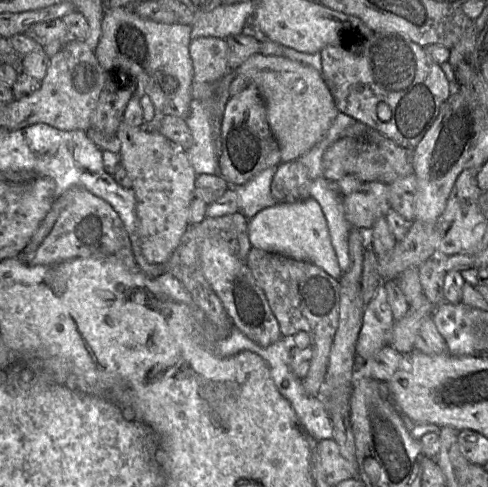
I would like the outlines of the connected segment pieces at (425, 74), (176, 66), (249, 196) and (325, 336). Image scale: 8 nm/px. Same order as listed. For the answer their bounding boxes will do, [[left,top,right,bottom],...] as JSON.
[[319,32,453,150],[95,8,193,119],[234,166,277,220],[246,247,339,396]]

